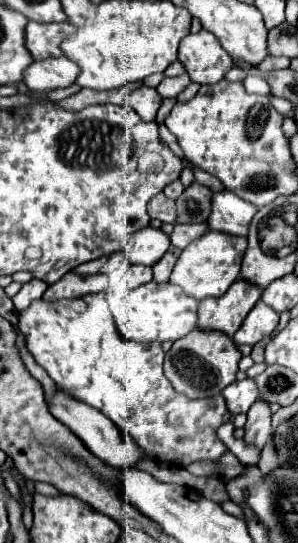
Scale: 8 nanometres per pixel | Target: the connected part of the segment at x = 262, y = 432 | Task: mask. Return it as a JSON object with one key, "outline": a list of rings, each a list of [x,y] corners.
{"outline":[[[256,401],[250,411],[248,411],[248,421],[244,425],[244,441],[248,445],[254,445],[256,449],[264,449],[266,441],[272,435],[272,427],[270,427],[270,405],[266,405],[264,401]]]}

